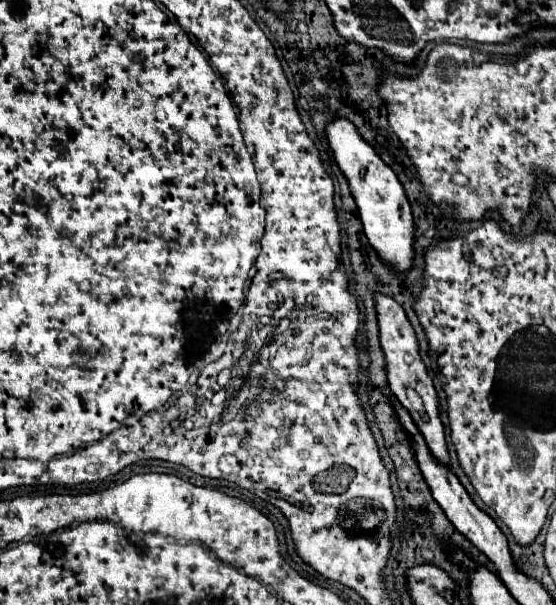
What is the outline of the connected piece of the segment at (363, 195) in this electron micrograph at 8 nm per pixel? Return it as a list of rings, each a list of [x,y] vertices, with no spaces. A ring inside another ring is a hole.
[[[334,119],[326,125],[324,131],[334,159],[350,185],[350,193],[358,205],[358,217],[362,221],[370,245],[392,269],[408,271],[414,259],[414,219],[402,183],[398,181],[396,173],[378,157],[374,147],[364,141],[364,137],[358,133],[352,121]]]

